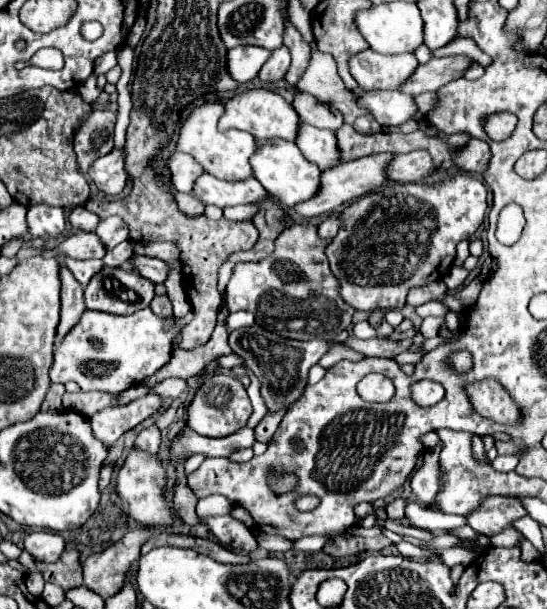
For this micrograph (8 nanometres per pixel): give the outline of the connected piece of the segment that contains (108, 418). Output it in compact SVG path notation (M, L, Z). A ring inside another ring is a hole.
M148 393L142 399L132 401L130 405L124 407L114 407L114 409L104 409L92 415L90 425L92 433L96 439L100 439L106 447L114 445L118 437L130 429L134 429L138 423L148 419L150 415L158 413L162 409L164 401L160 395Z

